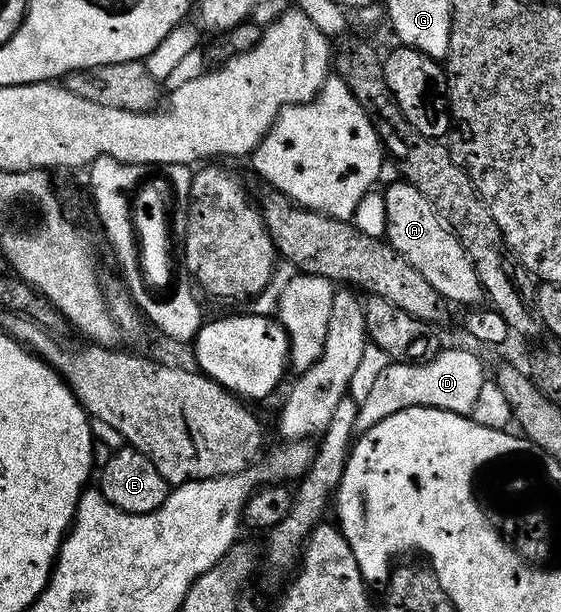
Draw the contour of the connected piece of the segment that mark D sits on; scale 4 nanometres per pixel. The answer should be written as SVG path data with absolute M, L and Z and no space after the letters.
M449 348L446 352L441 352L432 358L420 362L389 362L386 368L373 380L373 385L369 388L369 393L365 396L365 401L360 401L357 410L357 428L364 430L375 422L387 418L387 414L395 414L404 408L411 406L423 406L424 408L438 408L439 410L451 410L462 414L472 413L475 406L475 398L479 398L479 389L483 387L487 379L485 368L481 365L481 360L473 352L468 352L465 348Z

